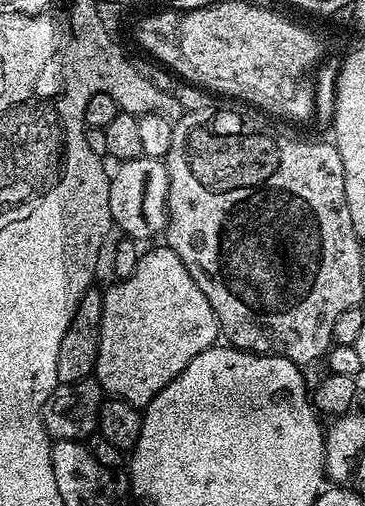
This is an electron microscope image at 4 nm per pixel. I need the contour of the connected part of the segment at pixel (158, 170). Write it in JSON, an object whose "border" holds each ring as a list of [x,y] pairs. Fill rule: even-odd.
{"border":[[[142,155],[130,161],[122,161],[116,168],[112,170],[109,179],[109,210],[113,225],[121,228],[126,238],[134,238],[141,243],[156,233],[157,236],[164,234],[169,219],[169,180],[164,160]]]}

